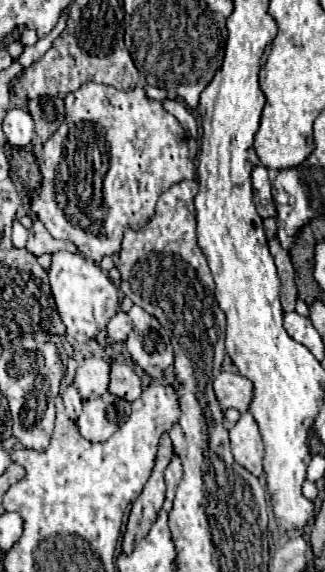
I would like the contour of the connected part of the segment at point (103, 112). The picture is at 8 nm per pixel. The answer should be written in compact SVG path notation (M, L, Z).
M88 82L80 90L68 94L64 102L66 120L62 130L54 132L42 148L38 158L42 186L30 206L54 238L76 244L86 258L100 264L104 256L116 256L120 252L122 234L128 226L140 228L152 218L162 192L172 188L176 182L194 178L196 170L188 158L188 144L182 126L162 108L160 102L150 100L140 84L130 92L122 92L112 86Z

